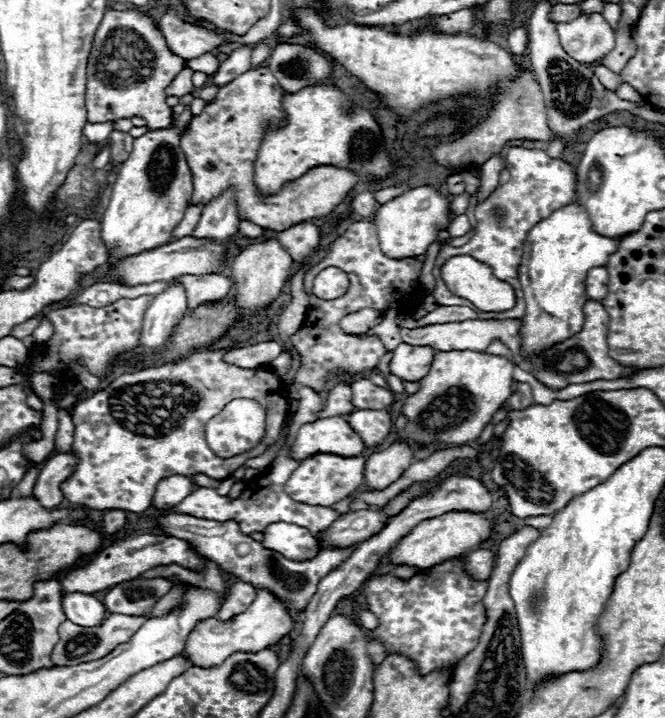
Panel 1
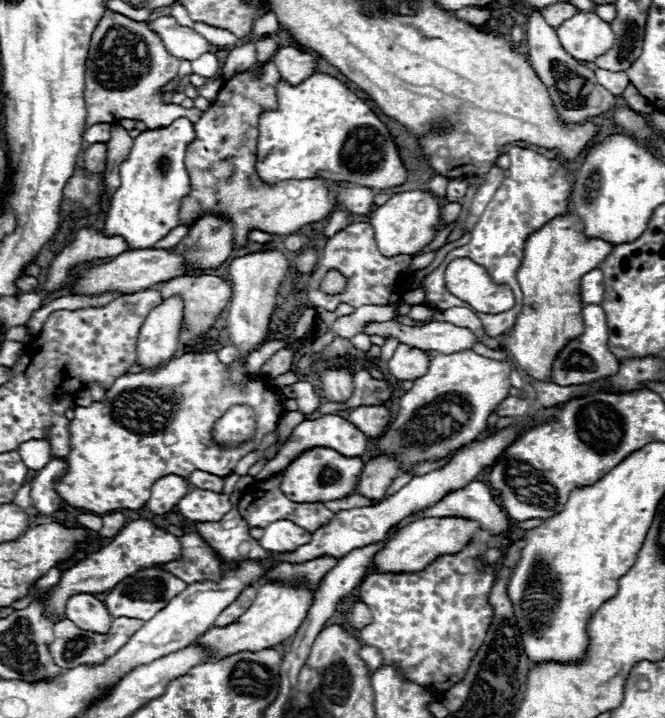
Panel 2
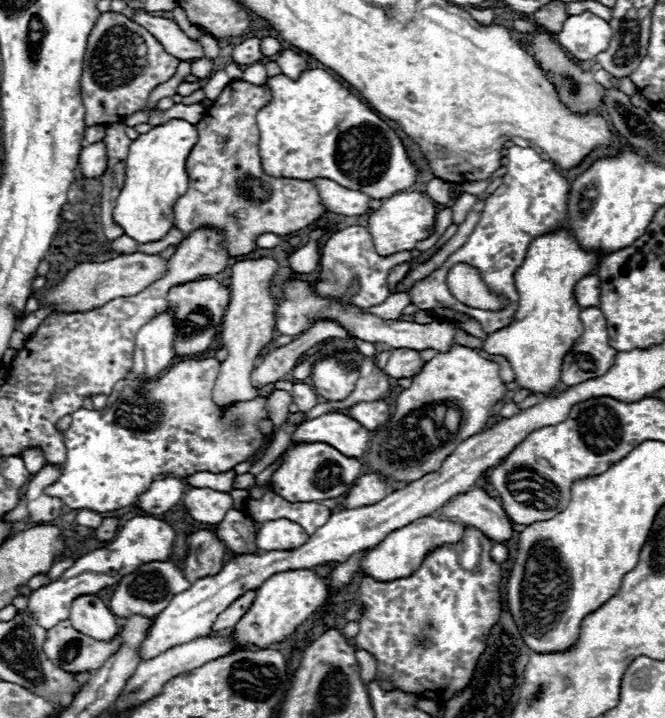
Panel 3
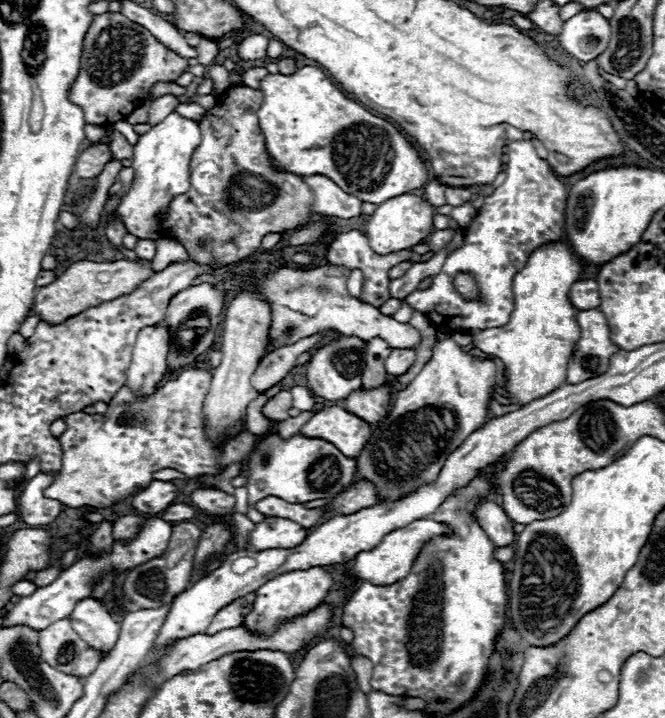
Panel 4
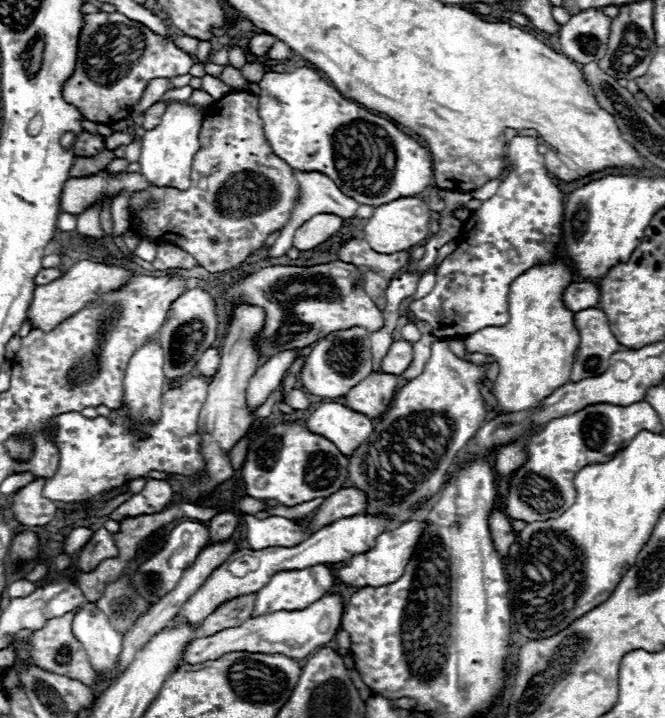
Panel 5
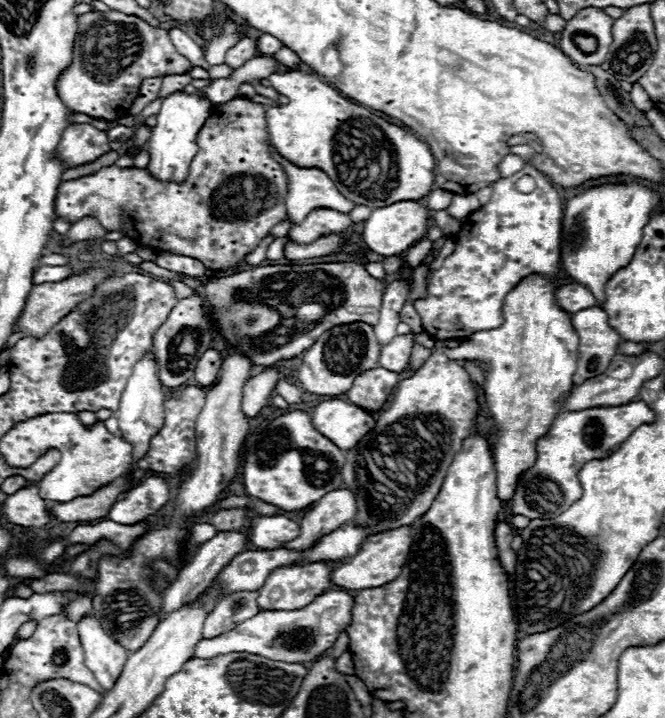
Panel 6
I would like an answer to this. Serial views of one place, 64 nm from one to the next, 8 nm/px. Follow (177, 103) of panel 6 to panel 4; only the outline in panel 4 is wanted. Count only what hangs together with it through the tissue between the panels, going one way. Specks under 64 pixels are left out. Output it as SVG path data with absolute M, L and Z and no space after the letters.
M172 112L168 118L164 118L160 124L152 126L146 134L140 136L140 140L134 144L132 150L134 180L130 184L130 190L122 196L118 204L118 216L126 226L128 234L136 236L138 240L164 238L164 228L162 228L164 208L168 208L174 196L188 192L190 158L198 144L200 144L198 122L182 118L176 112Z

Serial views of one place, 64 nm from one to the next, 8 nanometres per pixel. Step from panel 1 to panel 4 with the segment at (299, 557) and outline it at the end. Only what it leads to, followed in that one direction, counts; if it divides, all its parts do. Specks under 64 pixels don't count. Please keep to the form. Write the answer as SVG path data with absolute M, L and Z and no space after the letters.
M266 518L264 522L256 524L250 544L254 550L292 548L292 546L300 546L300 542L304 542L306 536L308 536L308 530L292 520Z

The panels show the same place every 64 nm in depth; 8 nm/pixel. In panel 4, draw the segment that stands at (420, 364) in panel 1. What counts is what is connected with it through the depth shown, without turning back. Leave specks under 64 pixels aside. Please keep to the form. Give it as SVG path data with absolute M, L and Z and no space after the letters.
M392 348L390 356L384 360L384 368L392 376L406 374L416 362L416 352L408 348Z

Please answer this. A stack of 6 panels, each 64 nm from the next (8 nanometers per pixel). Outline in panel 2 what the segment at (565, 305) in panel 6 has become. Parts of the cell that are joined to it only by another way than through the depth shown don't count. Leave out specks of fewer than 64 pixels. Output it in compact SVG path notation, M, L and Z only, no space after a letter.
M600 268L590 270L588 274L584 274L582 278L582 302L584 304L600 304L602 296L604 296L604 274Z

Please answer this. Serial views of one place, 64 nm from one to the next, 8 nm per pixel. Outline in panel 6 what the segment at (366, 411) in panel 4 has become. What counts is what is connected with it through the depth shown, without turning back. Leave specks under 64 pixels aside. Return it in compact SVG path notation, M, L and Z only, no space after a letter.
M374 368L360 374L360 378L356 378L346 396L354 406L360 406L368 412L380 412L388 402L392 390L396 388L396 384L398 384L396 372Z

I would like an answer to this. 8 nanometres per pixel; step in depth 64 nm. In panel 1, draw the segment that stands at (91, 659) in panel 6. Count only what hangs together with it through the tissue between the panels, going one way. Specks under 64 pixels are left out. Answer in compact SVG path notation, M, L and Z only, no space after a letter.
M68 592L62 596L62 608L70 622L80 626L98 626L104 620L104 604L96 600L92 594L84 592Z

